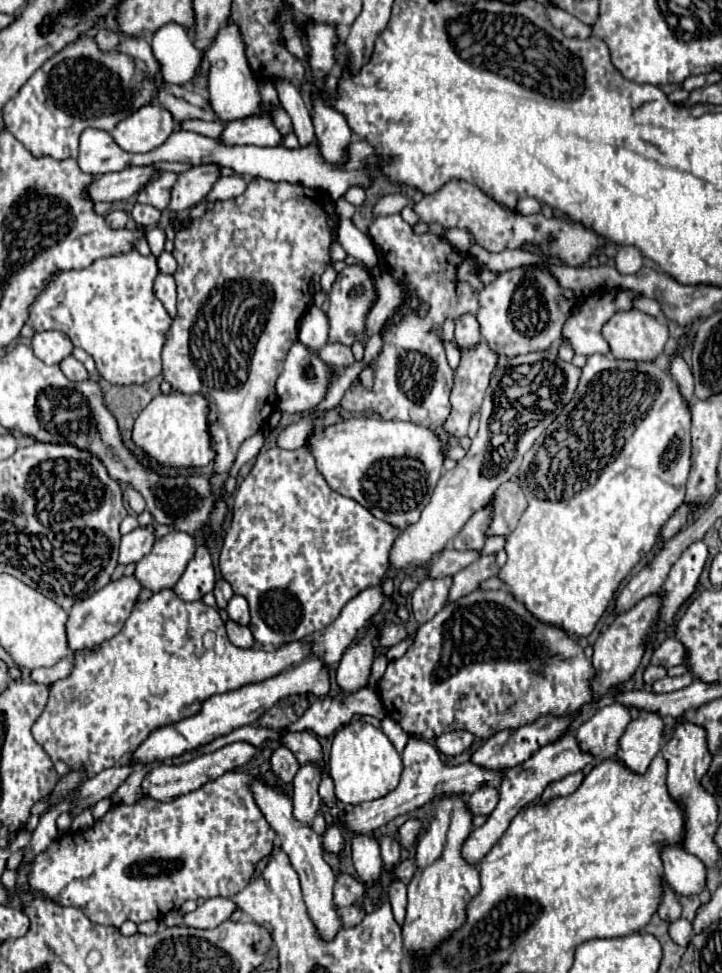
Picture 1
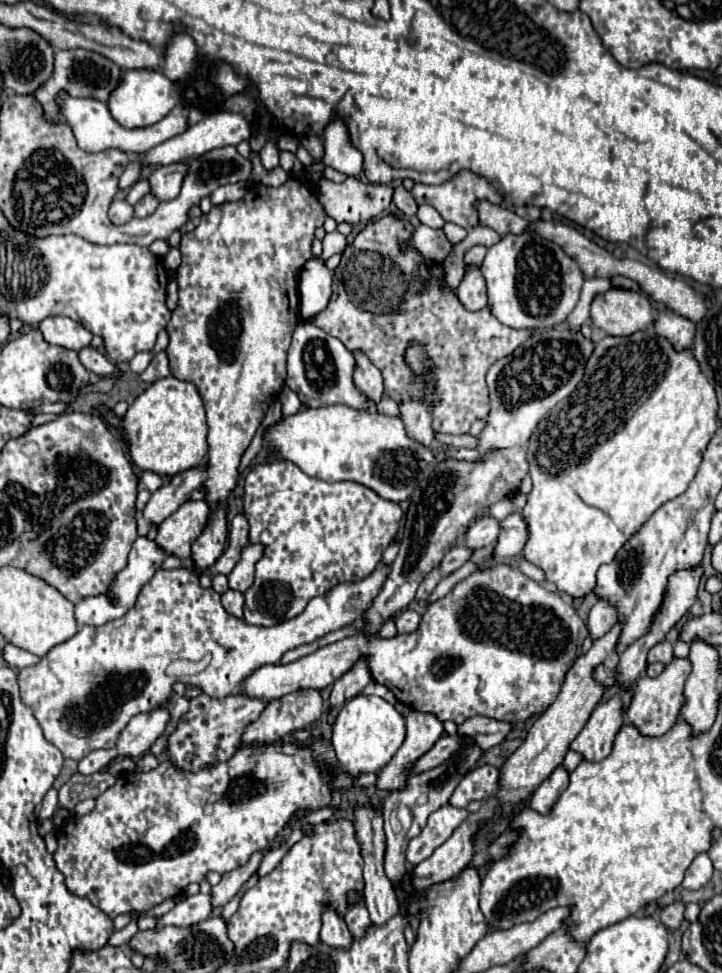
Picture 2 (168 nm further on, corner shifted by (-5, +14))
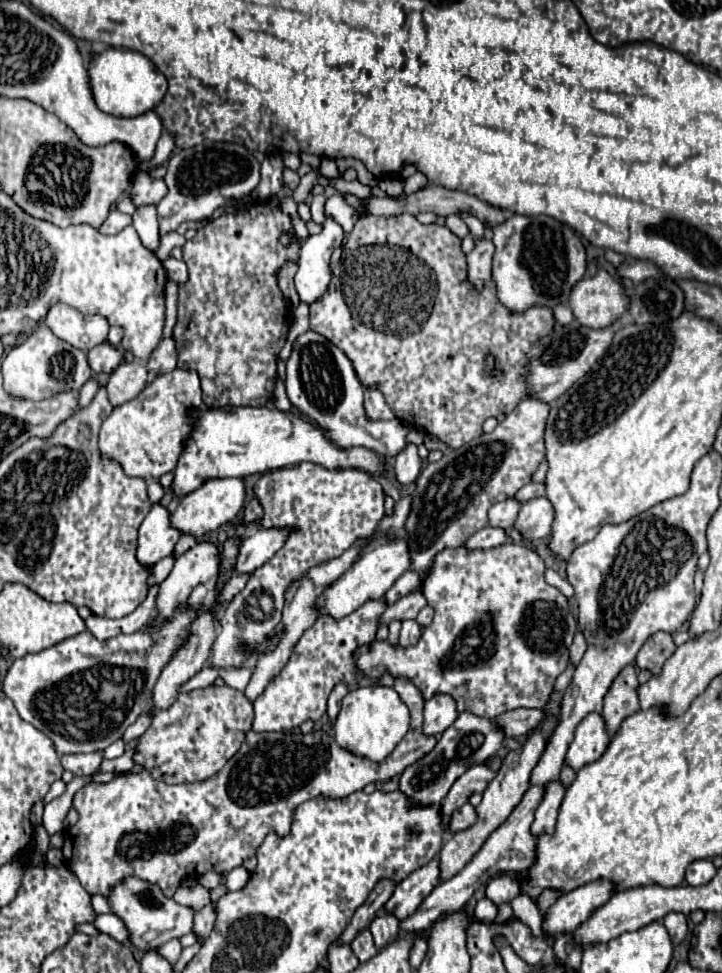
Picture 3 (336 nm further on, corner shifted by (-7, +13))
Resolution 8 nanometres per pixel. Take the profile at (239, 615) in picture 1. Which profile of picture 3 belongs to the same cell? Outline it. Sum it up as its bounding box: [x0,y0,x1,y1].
[236,526,294,574]

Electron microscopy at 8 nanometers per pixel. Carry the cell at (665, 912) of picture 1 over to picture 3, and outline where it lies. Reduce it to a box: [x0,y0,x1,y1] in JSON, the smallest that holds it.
[664,912,688,946]

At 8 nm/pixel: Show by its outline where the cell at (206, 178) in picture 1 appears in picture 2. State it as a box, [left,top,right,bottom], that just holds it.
[150,163,188,201]

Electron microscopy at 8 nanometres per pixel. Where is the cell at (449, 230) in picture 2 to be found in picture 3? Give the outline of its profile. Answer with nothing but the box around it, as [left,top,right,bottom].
[446,214,470,238]

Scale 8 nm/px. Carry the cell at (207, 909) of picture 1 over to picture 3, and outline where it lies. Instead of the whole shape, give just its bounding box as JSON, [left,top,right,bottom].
[108,876,194,950]

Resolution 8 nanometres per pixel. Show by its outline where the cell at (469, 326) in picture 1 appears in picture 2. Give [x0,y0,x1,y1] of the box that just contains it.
[456,269,486,311]

